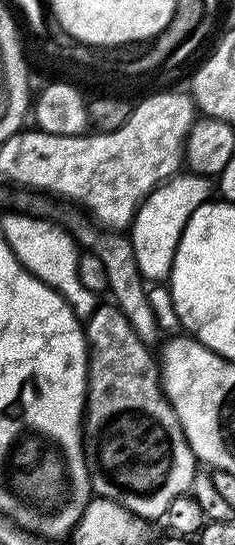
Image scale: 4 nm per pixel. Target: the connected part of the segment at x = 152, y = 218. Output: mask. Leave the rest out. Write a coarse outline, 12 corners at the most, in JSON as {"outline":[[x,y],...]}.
{"outline":[[176,174],[143,199],[129,229],[144,281],[170,277],[208,177]]}

